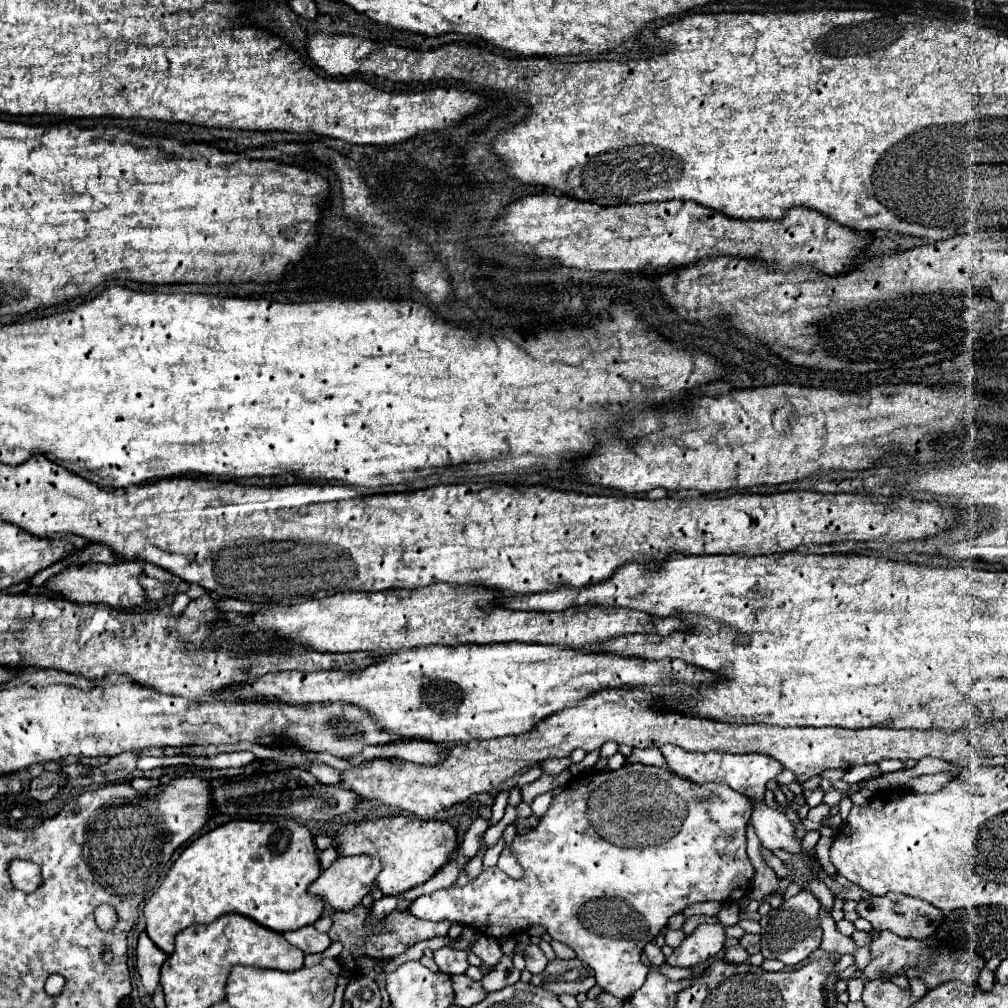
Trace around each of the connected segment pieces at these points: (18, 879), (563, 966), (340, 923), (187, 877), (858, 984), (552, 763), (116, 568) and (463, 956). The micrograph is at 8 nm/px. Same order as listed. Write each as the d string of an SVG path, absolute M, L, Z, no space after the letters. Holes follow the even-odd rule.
M12 860L10 868L10 878L12 878L12 884L24 892L34 892L40 882L42 882L42 876L40 876L40 868L32 862L20 862L20 860Z
M556 958L548 962L542 974L532 976L532 984L542 986L554 994L564 994L564 992L580 994L580 992L588 992L596 984L596 980L594 980L594 972L582 960Z
M362 906L352 908L350 912L334 912L332 914L332 928L328 932L328 936L332 940L340 940L344 944L344 950L340 954L340 964L348 970L356 970L356 962L360 956L372 956L376 960L390 960L398 954L402 954L408 946L420 942L420 940L430 940L436 936L446 936L450 930L450 922L426 922L420 920L416 916L412 916L408 910L406 912L398 912L394 910L388 918L384 918L382 922L374 924L374 926L364 926L364 918L368 916L368 910ZM384 930L384 932L380 932Z
M232 820L224 826L210 830L184 848L180 858L172 864L170 872L158 886L158 890L144 900L144 920L148 938L166 954L174 952L174 936L188 926L210 924L224 914L242 914L252 918L264 928L276 932L296 930L314 924L324 910L324 902L316 896L308 896L308 886L318 878L320 864L312 834L298 822L252 822Z
M860 978L849 980L847 992L850 1001L856 1002L861 1000L862 993L864 990L864 985L865 985L864 981Z
M552 758L552 760L544 762L544 772L550 776L556 776L562 770L566 770L570 764L572 764L572 758Z
M118 562L118 564L84 564L80 568L66 568L48 582L48 588L64 594L68 600L78 604L108 604L112 608L138 608L146 598L146 590L140 586L140 576L144 576L140 562Z
M448 946L434 950L434 962L438 964L440 972L452 976L452 974L464 974L468 968L468 954L464 950L452 950Z

